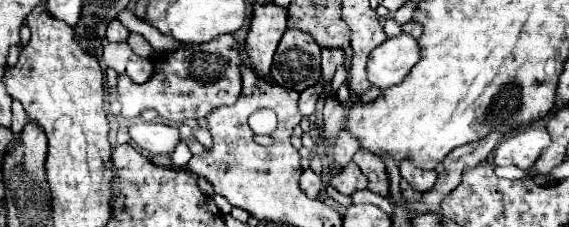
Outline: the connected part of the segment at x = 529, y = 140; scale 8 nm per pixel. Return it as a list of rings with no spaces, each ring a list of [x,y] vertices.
[[[543,125],[521,127],[515,135],[503,139],[495,151],[495,165],[515,165],[523,171],[531,169],[551,137]]]

